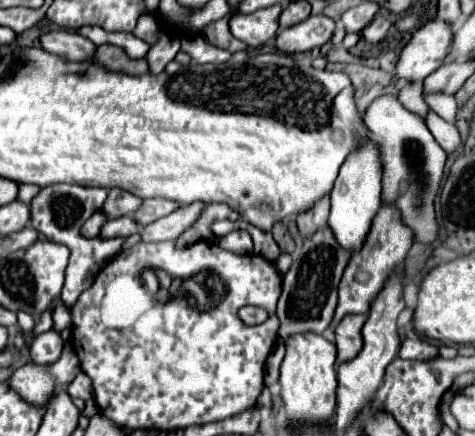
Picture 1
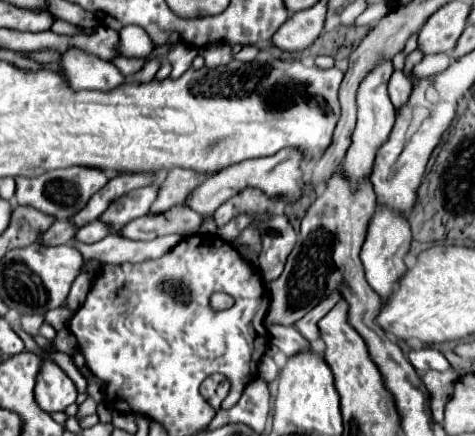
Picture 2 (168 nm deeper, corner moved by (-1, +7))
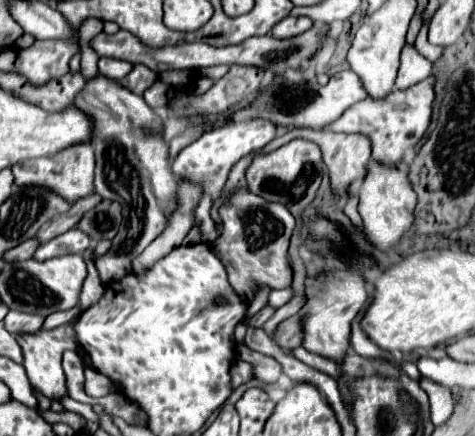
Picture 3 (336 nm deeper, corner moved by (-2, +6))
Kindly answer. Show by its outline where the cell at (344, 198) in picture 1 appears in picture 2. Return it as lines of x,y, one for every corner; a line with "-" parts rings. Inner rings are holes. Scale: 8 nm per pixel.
381,59
375,67
377,69
373,69
371,75
367,75
357,89
357,109
359,109
357,127
353,131
353,137
351,137
353,143
351,143
351,147
345,155
345,161
343,161
343,171
353,181
359,181
361,177
371,175
375,153
387,141
387,137
393,129
393,123
395,123
395,107
391,105
391,99
389,99
389,93
387,93
387,81
391,79
393,63
387,61
387,59

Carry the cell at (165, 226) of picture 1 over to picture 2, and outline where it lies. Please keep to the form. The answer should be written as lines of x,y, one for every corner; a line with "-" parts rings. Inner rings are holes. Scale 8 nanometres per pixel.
281,149
279,153
271,155
271,157
259,157
259,159
247,159
235,165
229,165
227,169
221,169
217,175
209,177
203,185
199,185
187,199
187,207
197,211
199,215
203,215
205,223
201,233
211,233
215,235
217,225
213,221
213,213
219,205
223,205
227,199
231,199
233,195
237,195
241,189
245,187
253,187
263,191
269,199
275,199
281,205
295,205
301,195
303,195
303,171
301,171
301,161
303,161
303,153
299,153
299,149

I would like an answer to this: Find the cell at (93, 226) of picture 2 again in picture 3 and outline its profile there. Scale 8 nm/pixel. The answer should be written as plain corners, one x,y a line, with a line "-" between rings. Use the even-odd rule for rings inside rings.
72,228
64,232
62,236
56,236
48,244
42,244
40,250
34,254
36,260
48,260
56,256
66,256
66,254
84,254
84,250
90,248
90,238
78,228

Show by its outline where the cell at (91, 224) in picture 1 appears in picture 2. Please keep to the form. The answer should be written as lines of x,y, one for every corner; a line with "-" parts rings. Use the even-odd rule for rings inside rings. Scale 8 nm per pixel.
55,221
55,225
51,225
51,229
47,229
47,233
43,233
43,237
39,239
41,245
63,245
63,243
69,243
75,235
75,227
67,221

